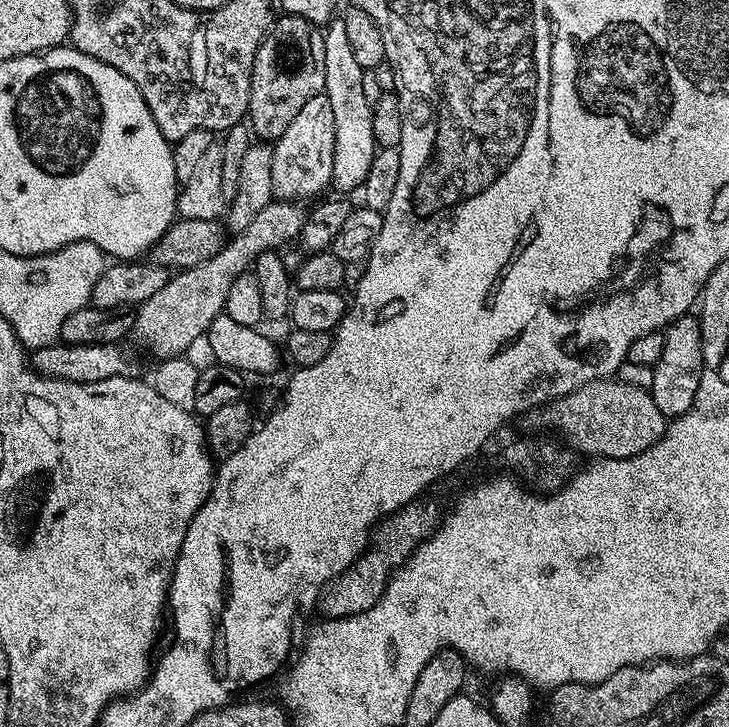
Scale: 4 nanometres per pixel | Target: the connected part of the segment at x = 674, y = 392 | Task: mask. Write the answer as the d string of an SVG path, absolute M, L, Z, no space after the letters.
M692 314L679 316L673 324L663 329L663 334L662 358L658 358L658 362L651 369L650 391L654 398L654 406L662 410L664 417L675 418L686 414L686 410L694 406L694 394L698 394L698 382L706 370L700 321Z

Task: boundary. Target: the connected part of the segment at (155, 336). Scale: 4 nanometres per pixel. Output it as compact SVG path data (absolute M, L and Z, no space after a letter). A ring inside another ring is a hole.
M273 200L245 230L235 233L219 253L198 266L169 275L166 286L136 308L132 336L157 361L185 355L197 336L207 333L214 318L223 313L231 283L249 271L263 253L275 251L289 239L295 241L307 220L305 207L295 201Z

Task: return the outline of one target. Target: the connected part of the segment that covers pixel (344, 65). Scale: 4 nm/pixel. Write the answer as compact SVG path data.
M333 19L332 23L323 29L325 42L325 84L322 95L330 102L330 110L334 114L334 170L332 171L333 189L337 188L337 193L352 194L355 190L363 189L366 182L366 174L370 174L370 162L374 162L377 154L376 139L374 138L374 122L372 121L372 105L366 102L366 94L362 90L362 74L366 71L362 66L358 66L357 60L350 47L350 42L346 35L346 26L343 19Z

